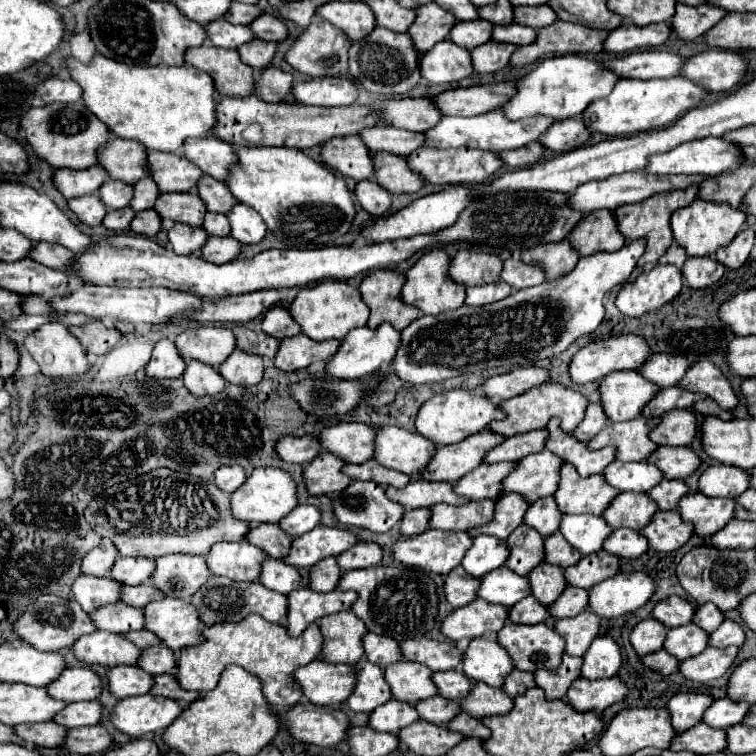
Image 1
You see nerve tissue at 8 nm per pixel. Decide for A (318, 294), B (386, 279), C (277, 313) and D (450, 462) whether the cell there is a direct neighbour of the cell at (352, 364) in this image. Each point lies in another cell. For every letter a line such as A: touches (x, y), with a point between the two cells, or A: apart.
A: touches (350, 330)
B: touches (382, 324)
C: apart
D: apart

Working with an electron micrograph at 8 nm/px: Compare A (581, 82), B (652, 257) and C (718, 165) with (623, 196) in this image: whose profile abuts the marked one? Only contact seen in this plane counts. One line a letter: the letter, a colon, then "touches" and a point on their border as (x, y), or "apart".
A: apart
B: touches (653, 195)
C: touches (675, 174)

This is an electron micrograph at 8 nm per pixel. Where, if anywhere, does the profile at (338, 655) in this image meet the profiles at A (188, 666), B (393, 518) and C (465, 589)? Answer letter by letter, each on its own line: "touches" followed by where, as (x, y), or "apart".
A: touches (323, 638)
B: apart
C: apart

